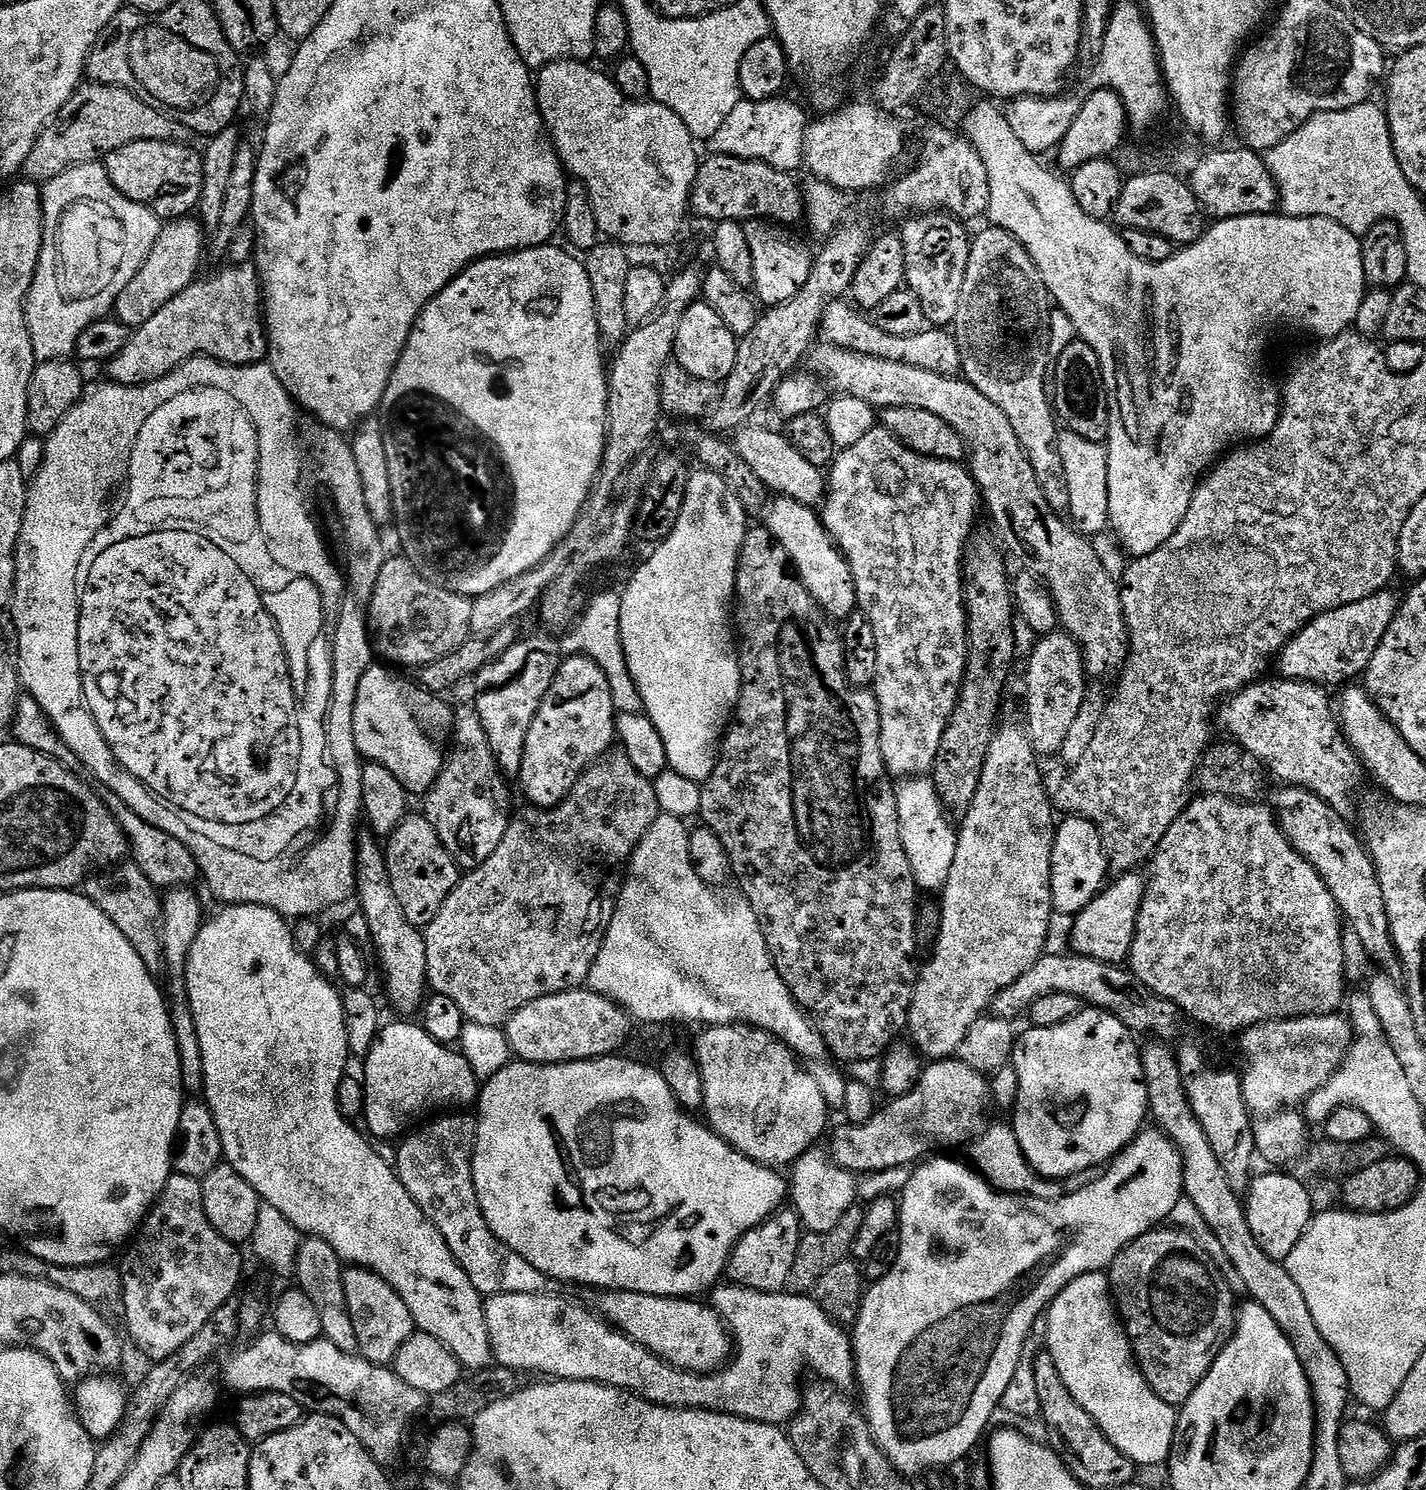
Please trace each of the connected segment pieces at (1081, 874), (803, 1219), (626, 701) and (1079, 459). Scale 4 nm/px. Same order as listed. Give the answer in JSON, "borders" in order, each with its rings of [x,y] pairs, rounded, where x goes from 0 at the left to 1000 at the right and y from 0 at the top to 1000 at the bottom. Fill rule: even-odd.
{"borders":[[[[747,547],[741,554],[736,581],[738,613],[754,616],[775,595],[778,583],[770,557],[761,548]],[[777,588],[777,589],[776,589]],[[775,590],[775,591],[774,591]]],[[[570,769],[563,774],[555,783],[554,805],[563,825],[571,828],[581,828],[588,821],[593,812],[600,810],[602,803],[598,787],[593,786],[583,779],[580,771]]],[[[421,397],[412,403],[406,416],[395,425],[393,430],[393,437],[396,441],[413,440],[425,452],[429,464],[429,470],[433,479],[449,479],[452,478],[450,466],[447,466],[447,460],[442,452],[442,447],[439,444],[439,439],[436,434],[436,399],[432,397]]],[[[747,287],[741,291],[741,295],[745,313],[748,313],[748,323],[750,326],[750,340],[748,346],[759,359],[766,361],[778,354],[776,300],[774,298],[766,297]]]]}

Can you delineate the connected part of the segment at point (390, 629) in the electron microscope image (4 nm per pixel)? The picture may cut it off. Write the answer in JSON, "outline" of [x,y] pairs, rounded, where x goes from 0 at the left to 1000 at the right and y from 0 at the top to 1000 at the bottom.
{"outline":[[[283,372],[273,372],[265,385],[265,391],[258,405],[258,426],[263,437],[266,440],[267,438],[271,442],[276,443],[272,444],[276,446],[297,447],[316,439],[329,430],[331,424],[330,409],[331,403],[329,401],[322,400],[318,396],[310,396],[308,392],[299,391],[299,388],[293,385],[293,383]]]}

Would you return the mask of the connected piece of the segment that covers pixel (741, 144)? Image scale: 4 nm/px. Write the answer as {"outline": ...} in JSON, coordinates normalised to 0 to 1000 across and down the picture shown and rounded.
{"outline":[[[541,65],[537,67],[520,66],[515,71],[514,76],[506,82],[506,87],[495,95],[496,101],[501,105],[520,105],[543,111],[547,115],[556,116],[563,112],[565,89],[568,78],[560,70],[551,65]]]}

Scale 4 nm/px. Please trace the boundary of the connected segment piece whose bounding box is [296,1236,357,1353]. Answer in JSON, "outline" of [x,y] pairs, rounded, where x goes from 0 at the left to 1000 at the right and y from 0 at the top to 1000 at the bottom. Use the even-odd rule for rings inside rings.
{"outline":[[[222,830],[214,830],[210,835],[208,845],[208,856],[210,856],[211,866],[220,874],[226,887],[227,899],[237,903],[238,906],[243,907],[250,907],[248,889],[243,878],[243,868],[241,862],[241,848],[231,834]]]}

